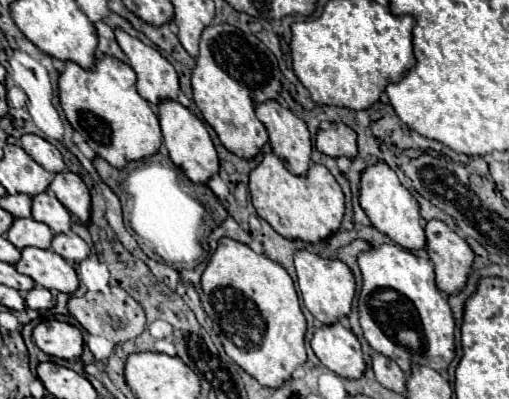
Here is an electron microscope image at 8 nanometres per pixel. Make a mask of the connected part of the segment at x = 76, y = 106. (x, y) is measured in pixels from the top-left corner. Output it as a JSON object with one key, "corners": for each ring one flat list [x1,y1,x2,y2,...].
{"corners":[[102,56,92,72,74,62,66,62,66,70,58,80,58,92,66,120,110,166,122,170,128,162,150,158,160,150,162,130,158,116,138,94,136,72,126,62,112,56]]}

